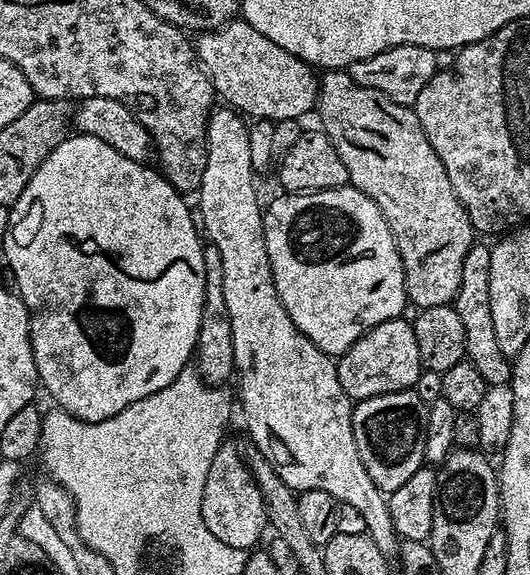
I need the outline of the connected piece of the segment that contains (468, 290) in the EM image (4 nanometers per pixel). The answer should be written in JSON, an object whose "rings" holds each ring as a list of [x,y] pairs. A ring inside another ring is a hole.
{"rings":[[[481,242],[474,243],[471,250],[467,250],[467,258],[463,258],[463,278],[457,291],[455,307],[459,319],[463,321],[465,335],[465,354],[469,363],[483,374],[486,385],[508,385],[511,380],[511,360],[499,348],[499,341],[495,336],[494,319],[491,318],[491,299],[488,294],[491,271],[490,245]]]}

